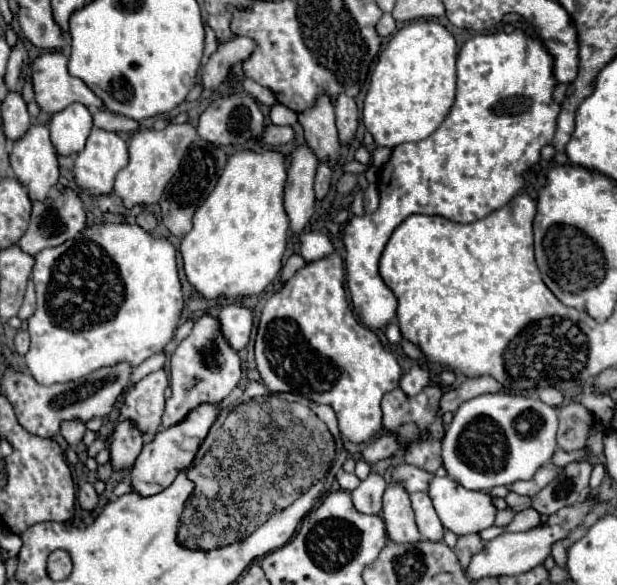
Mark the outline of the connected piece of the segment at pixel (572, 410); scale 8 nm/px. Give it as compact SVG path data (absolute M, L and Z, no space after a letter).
M570 402L558 410L558 418L560 418L558 446L566 452L584 448L594 426L592 412L580 402Z

